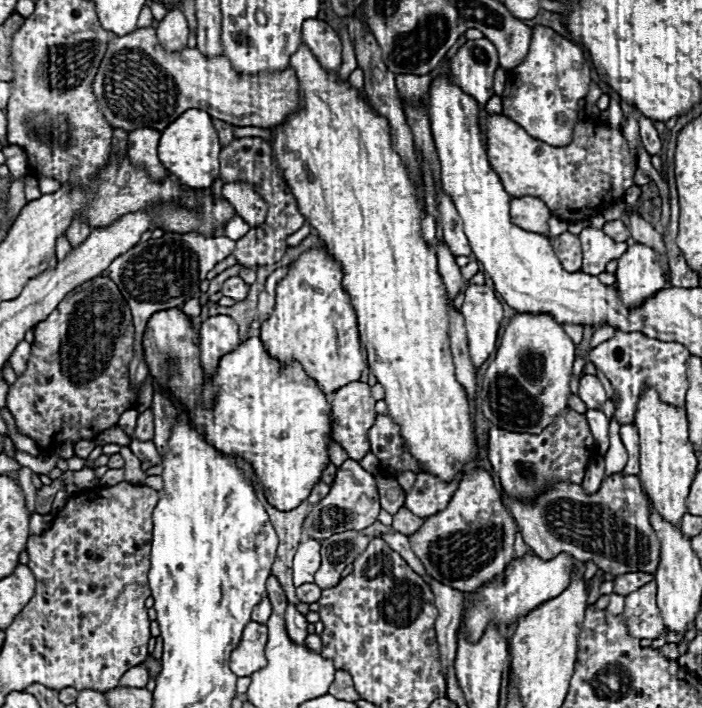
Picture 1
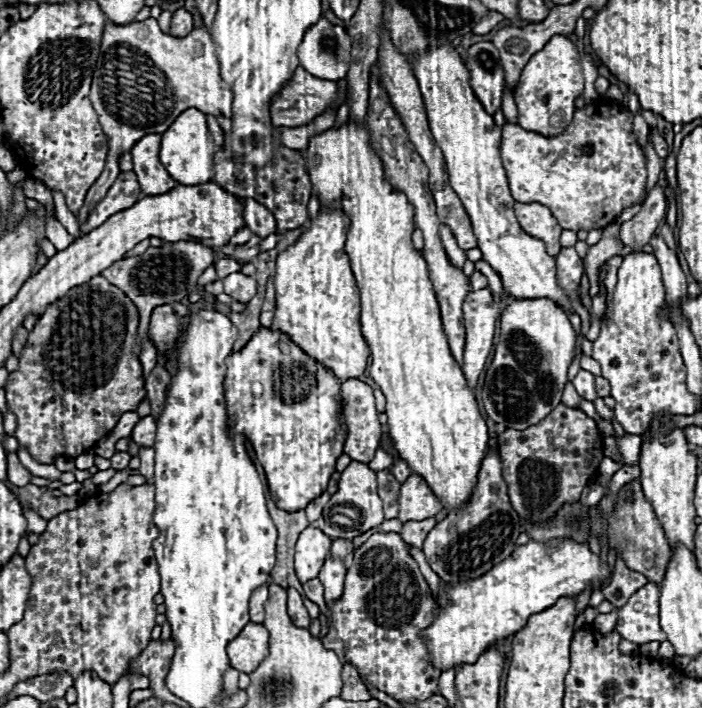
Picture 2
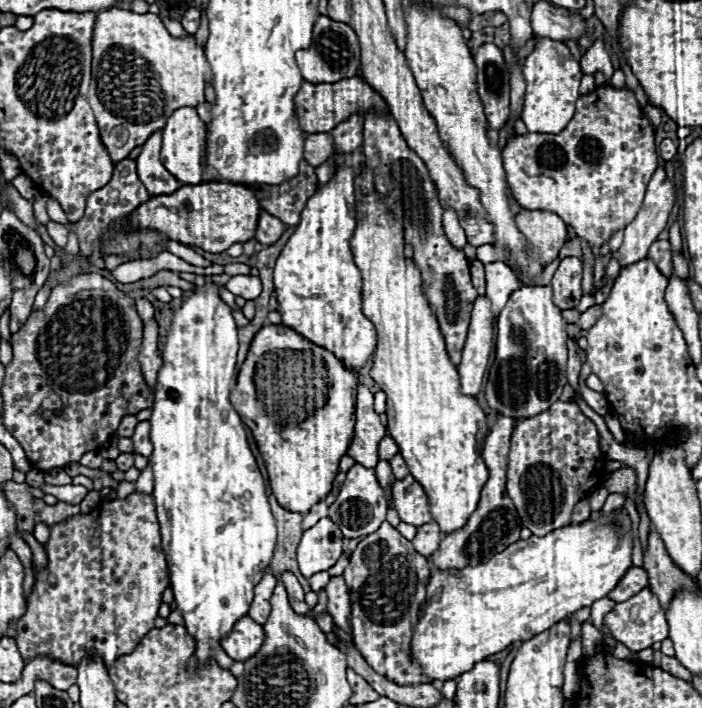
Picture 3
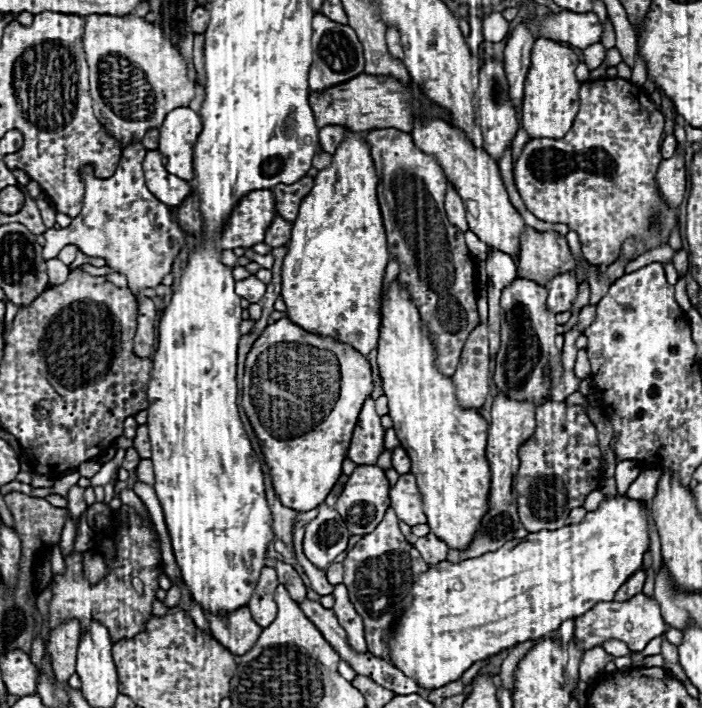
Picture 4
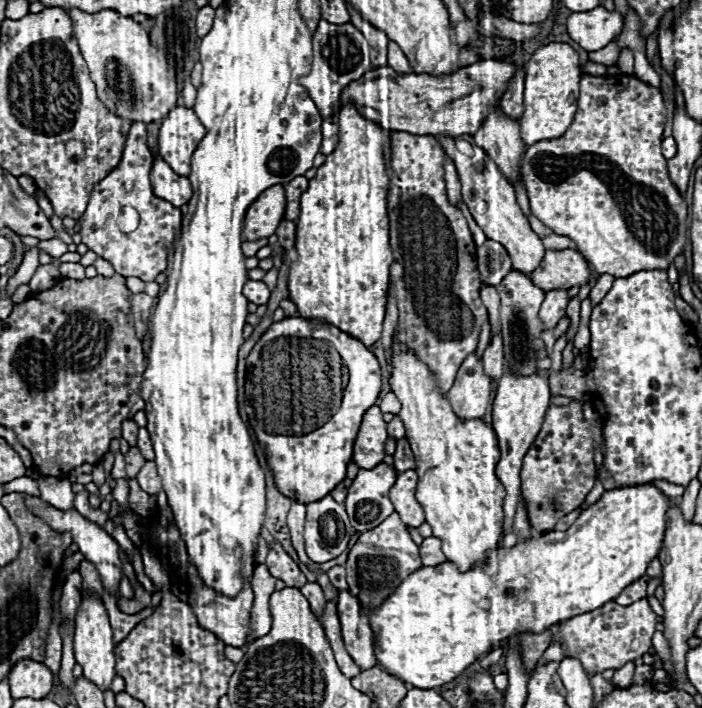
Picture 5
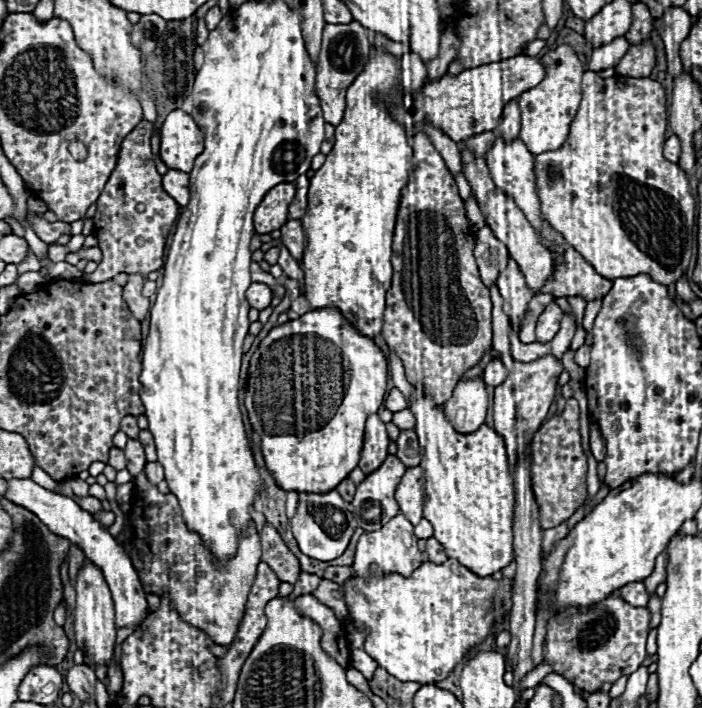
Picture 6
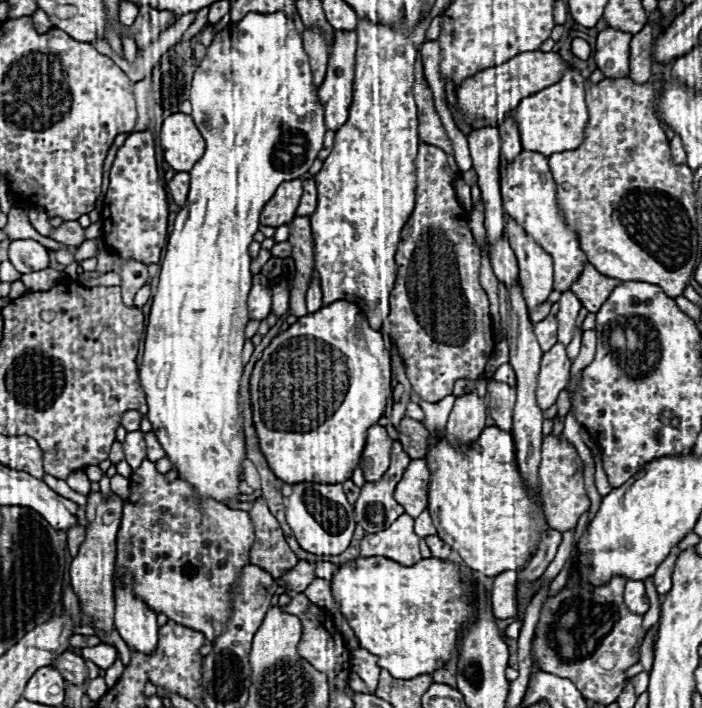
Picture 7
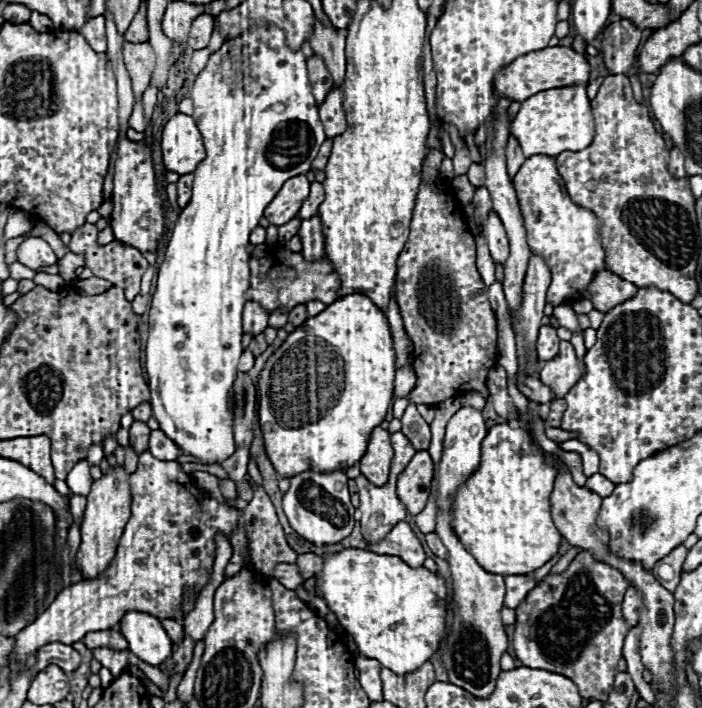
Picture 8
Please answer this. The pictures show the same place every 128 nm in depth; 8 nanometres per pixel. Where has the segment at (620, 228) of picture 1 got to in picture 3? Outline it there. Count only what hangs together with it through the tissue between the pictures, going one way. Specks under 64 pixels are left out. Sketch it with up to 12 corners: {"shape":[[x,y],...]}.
{"shape":[[654,172],[638,216],[626,226],[622,266],[648,256],[674,206],[674,184]]}

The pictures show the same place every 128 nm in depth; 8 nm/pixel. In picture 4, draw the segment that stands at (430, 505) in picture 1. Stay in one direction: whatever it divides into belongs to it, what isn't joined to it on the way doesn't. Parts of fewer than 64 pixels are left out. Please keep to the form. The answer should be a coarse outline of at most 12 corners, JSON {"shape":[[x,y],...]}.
{"shape":[[412,474],[390,490],[396,516],[408,526],[426,524]]}

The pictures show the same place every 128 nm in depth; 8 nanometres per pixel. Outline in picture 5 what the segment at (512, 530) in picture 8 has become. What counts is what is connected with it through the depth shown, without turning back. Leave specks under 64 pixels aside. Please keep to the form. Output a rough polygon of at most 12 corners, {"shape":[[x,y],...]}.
{"shape":[[392,340],[416,500],[466,572],[504,536],[498,438]]}

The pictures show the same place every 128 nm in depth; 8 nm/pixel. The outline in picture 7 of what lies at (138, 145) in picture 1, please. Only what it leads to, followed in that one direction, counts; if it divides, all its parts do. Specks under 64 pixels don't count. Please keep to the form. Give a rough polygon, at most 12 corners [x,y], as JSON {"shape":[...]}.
{"shape":[[178,174],[168,182],[178,206],[186,204],[190,176]]}

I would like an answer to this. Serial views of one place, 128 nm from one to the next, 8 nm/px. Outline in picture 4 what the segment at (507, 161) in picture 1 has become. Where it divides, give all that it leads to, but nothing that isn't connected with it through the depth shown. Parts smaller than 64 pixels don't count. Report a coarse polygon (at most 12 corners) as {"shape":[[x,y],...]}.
{"shape":[[622,78],[582,82],[564,138],[514,184],[590,264],[668,242],[664,116]]}

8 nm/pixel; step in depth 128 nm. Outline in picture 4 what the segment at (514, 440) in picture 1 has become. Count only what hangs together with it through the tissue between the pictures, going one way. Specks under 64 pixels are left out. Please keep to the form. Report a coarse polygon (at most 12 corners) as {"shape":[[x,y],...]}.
{"shape":[[582,406],[536,408],[520,446],[520,522],[562,528],[600,486]]}

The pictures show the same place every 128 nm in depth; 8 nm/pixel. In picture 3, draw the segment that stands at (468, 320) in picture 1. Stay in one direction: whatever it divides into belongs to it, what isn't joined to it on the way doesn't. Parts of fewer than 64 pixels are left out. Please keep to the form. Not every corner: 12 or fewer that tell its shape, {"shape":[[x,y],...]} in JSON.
{"shape":[[490,300],[472,304],[458,364],[460,386],[476,396],[492,352]]}

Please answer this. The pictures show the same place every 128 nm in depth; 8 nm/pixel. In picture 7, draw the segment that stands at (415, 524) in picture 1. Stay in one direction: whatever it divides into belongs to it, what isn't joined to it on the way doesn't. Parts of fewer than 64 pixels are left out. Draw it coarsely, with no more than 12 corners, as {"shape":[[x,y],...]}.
{"shape":[[426,536],[434,558],[446,560],[450,546],[438,536]]}

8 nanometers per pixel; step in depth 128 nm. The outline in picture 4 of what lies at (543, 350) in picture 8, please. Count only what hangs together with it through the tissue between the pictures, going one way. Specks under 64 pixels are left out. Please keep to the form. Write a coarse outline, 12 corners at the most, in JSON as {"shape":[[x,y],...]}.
{"shape":[[574,272],[552,278],[548,308],[554,314],[572,308],[578,294]]}

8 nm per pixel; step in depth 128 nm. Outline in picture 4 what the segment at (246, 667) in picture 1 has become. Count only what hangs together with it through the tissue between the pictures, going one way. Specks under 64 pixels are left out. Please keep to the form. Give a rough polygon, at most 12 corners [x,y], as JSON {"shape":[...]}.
{"shape":[[248,608],[206,614],[212,636],[234,656],[256,644],[262,628]]}

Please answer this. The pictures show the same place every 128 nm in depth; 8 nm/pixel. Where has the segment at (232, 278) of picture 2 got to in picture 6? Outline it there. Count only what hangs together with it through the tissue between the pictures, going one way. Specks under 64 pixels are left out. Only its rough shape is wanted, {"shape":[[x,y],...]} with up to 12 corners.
{"shape":[[252,282],[246,298],[252,308],[266,308],[272,290],[266,284]]}

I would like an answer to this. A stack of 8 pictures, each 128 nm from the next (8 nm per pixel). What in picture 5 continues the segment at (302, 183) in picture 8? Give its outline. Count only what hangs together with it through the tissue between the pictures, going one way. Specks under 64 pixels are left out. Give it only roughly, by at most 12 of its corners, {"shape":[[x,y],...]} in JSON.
{"shape":[[282,184],[246,210],[242,240],[270,238],[284,218]]}

